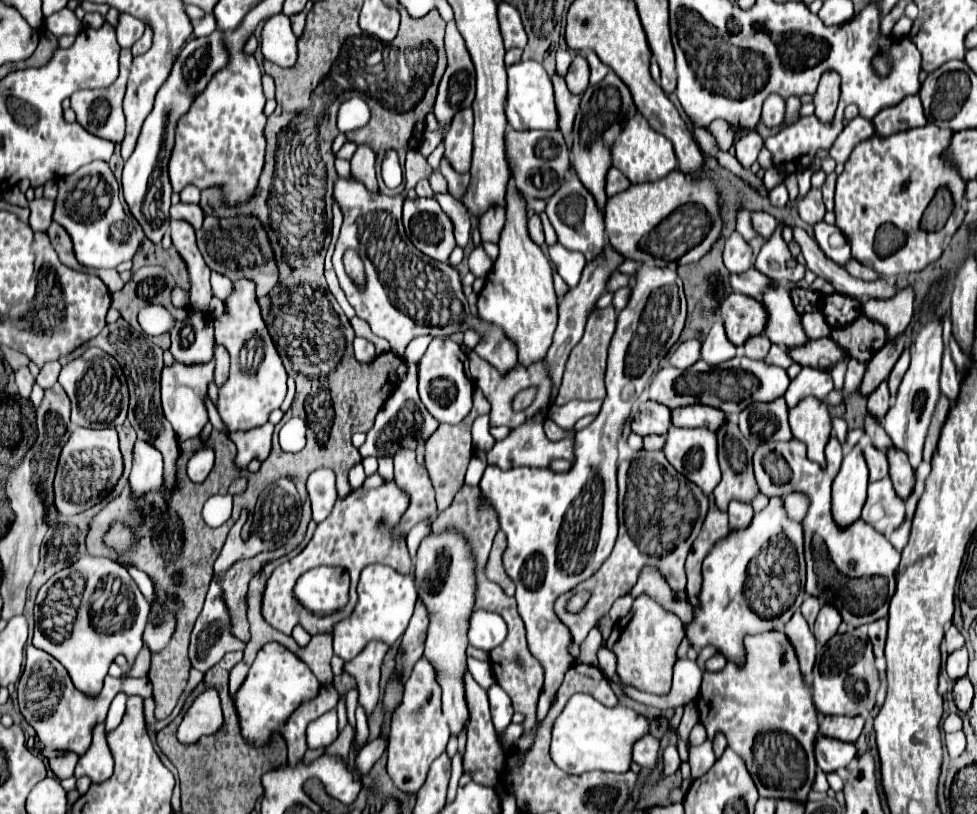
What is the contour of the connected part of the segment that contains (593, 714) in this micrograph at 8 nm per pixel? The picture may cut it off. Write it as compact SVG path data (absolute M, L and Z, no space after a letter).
M573 694L553 724L551 758L567 774L583 774L591 770L625 774L633 762L635 742L647 734L651 734L647 716L625 706L607 708L589 694Z

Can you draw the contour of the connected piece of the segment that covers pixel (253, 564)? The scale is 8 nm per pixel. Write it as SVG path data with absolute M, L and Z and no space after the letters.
M285 548L275 550L275 552L257 554L257 558L237 562L237 566L231 566L229 574L225 574L223 590L225 590L225 600L227 600L227 606L231 610L231 618L233 618L233 634L237 634L237 638L241 638L241 640L251 638L249 622L247 622L247 588L249 588L251 578L267 562L281 558L283 554L285 554Z

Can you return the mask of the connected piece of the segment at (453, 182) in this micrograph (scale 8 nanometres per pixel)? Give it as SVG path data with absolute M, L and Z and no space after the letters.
M443 158L443 162L441 162L441 174L447 178L447 182L449 182L449 194L453 194L455 198L461 198L461 194L465 194L467 192L467 186L469 186L469 176L459 176L449 164L447 164L447 160Z

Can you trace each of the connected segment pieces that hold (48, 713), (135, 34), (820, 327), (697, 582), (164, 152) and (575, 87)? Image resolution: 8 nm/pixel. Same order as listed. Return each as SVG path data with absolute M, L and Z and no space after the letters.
M27 644L27 664L23 670L23 676L17 684L19 692L19 710L23 718L35 728L37 738L45 748L53 750L71 750L75 754L85 754L91 746L91 732L97 722L103 722L109 710L109 704L113 696L123 690L129 696L139 694L143 698L151 696L151 682L147 678L111 678L105 676L105 686L97 698L83 696L73 686L67 670L47 652L35 648L33 644Z
M121 14L119 24L117 24L117 42L121 48L131 48L141 36L143 36L145 24L131 16L131 14Z
M821 310L811 312L811 314L803 314L801 320L803 320L803 326L805 326L805 334L809 334L811 340L831 336L831 326L827 324L825 314L821 314Z
M711 506L709 510L709 518L705 518L703 530L697 536L697 542L693 544L693 550L687 558L687 598L693 606L697 606L699 602L699 592L701 592L701 584L703 584L703 574L701 574L701 564L705 560L705 556L711 552L711 548L723 540L729 534L729 526L727 526L727 514L719 512L715 506Z
M215 30L213 34L205 38L191 38L179 56L173 62L171 74L167 76L165 84L159 88L155 106L147 120L143 122L137 148L131 154L131 158L125 162L123 168L123 196L129 204L131 214L139 220L139 224L145 230L145 236L153 240L155 244L161 242L165 230L169 228L169 206L171 206L171 180L169 180L169 156L175 146L175 130L181 116L189 112L189 106L193 104L193 98L205 90L209 80L215 72L225 68L229 64L229 48L225 44L225 34L221 30Z
M577 54L573 58L565 80L567 80L567 86L573 94L581 94L587 88L587 84L589 84L589 64L581 54Z

